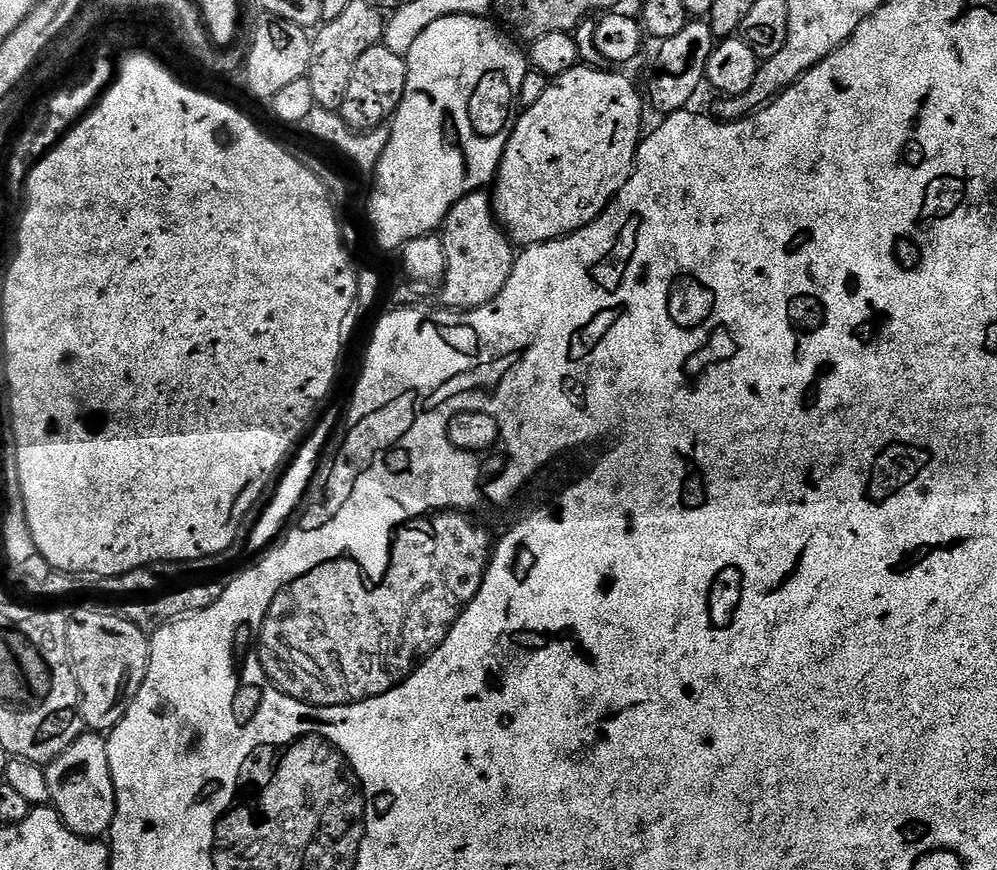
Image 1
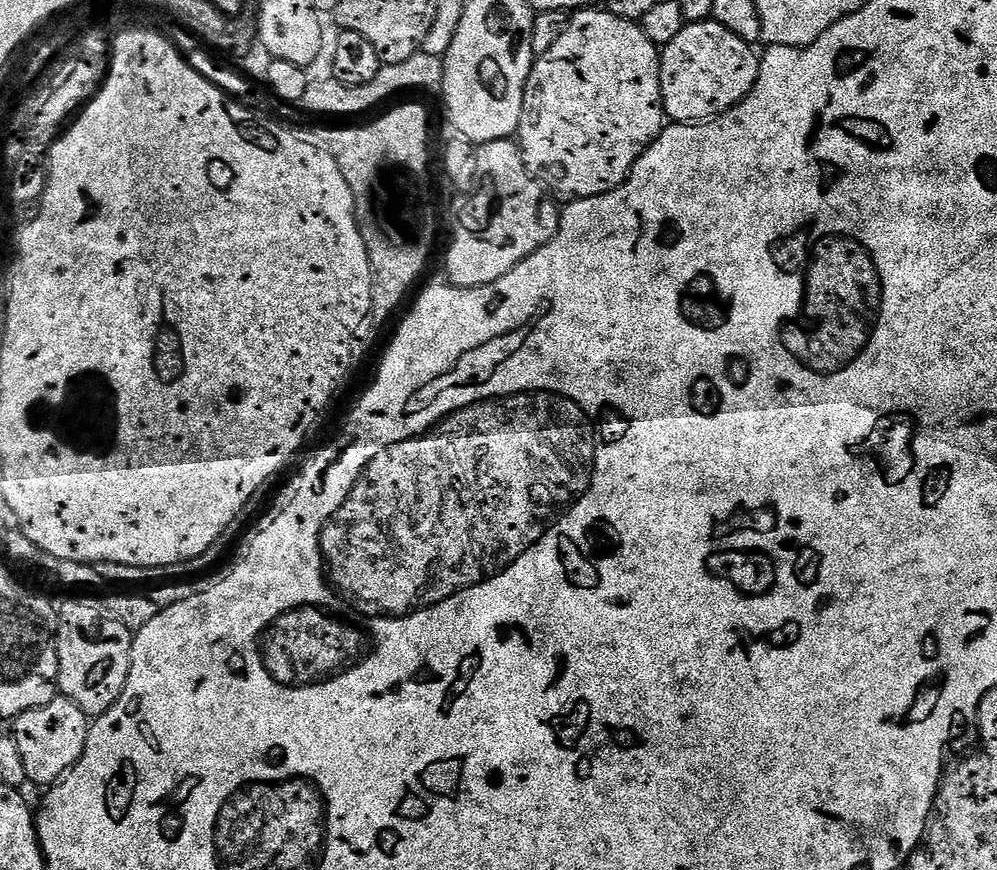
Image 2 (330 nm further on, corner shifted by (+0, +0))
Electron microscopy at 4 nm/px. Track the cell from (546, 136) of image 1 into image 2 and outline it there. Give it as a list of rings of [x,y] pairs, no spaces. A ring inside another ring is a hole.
[[[603,7],[571,13],[558,42],[535,61],[531,79],[540,87],[540,109],[536,112],[536,132],[525,131],[518,140],[524,164],[549,189],[557,188],[567,198],[594,198],[623,184],[638,158],[666,127],[657,45],[646,38],[637,21],[616,16]]]

